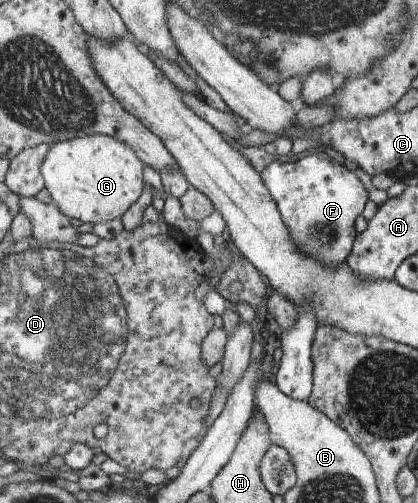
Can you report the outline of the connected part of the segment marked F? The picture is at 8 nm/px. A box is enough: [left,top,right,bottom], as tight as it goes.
[261,149,367,268]

